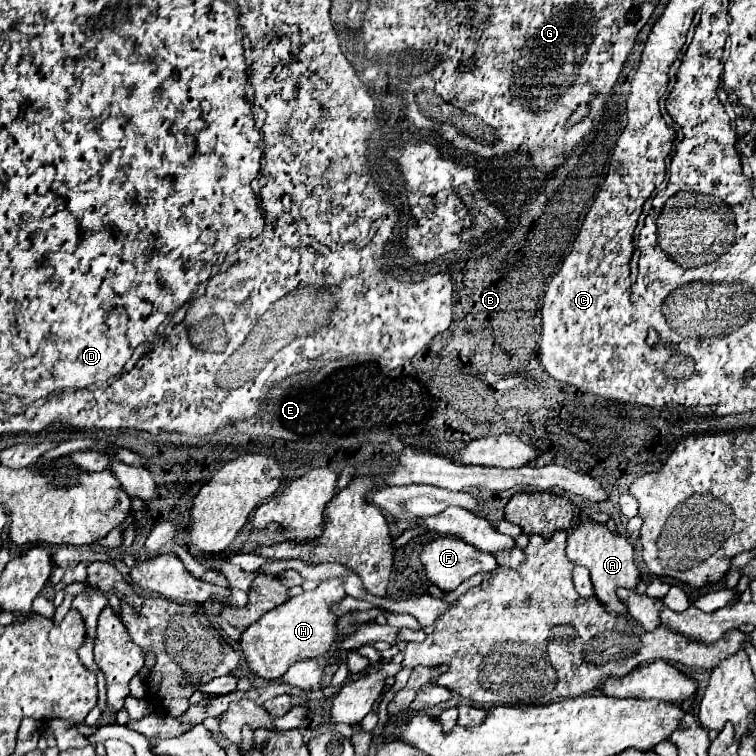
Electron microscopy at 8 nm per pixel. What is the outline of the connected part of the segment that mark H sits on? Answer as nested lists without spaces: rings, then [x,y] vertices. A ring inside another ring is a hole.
[[[341,576],[321,582],[315,590],[303,592],[285,604],[273,608],[257,622],[253,622],[241,634],[241,648],[247,658],[249,668],[267,680],[281,678],[291,664],[303,658],[321,658],[329,652],[329,648],[343,640],[343,634],[337,628],[337,616],[333,614],[331,606],[339,604],[345,598],[345,580]]]

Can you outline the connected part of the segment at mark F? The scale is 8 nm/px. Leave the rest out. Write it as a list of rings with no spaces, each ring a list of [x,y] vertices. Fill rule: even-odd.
[[[437,538],[421,552],[423,568],[433,584],[441,590],[455,590],[465,578],[479,572],[495,572],[493,556],[473,548],[461,538]]]

